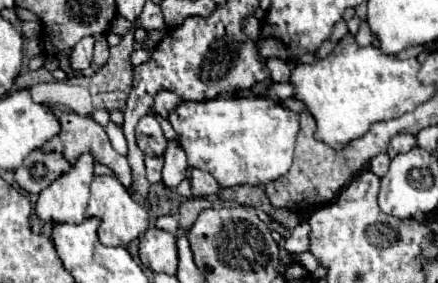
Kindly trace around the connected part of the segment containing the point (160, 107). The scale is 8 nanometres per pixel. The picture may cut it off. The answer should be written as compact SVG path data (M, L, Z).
M161 91L157 97L155 97L155 113L157 115L161 115L161 117L167 117L177 105L181 105L181 103L185 103L185 99L183 97L179 97L179 95L175 95L175 93L171 93L171 91Z

